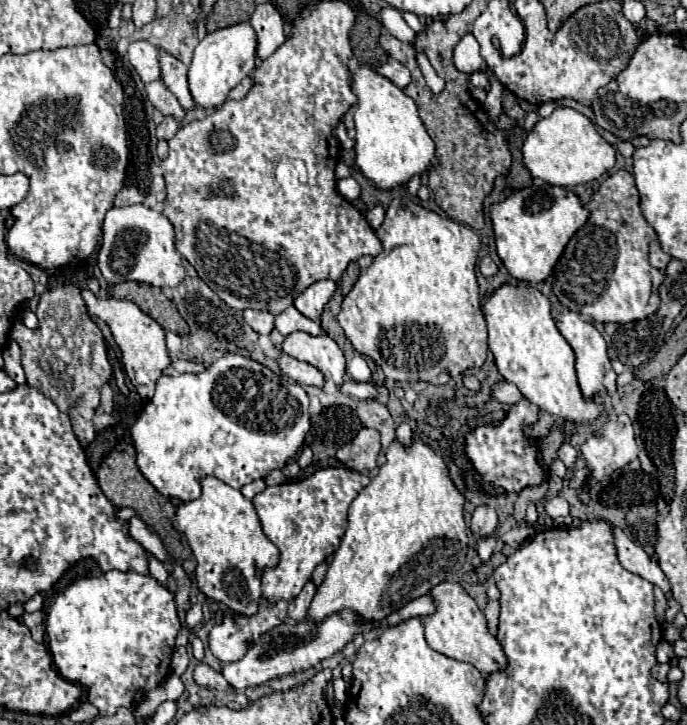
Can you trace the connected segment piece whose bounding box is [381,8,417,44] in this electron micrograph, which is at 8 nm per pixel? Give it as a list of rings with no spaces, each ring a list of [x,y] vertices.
[[[385,8],[385,10],[381,12],[381,22],[383,22],[385,30],[387,30],[391,36],[395,36],[397,40],[407,42],[407,44],[413,44],[413,42],[415,42],[417,34],[405,24],[401,12],[397,12],[395,8]]]

